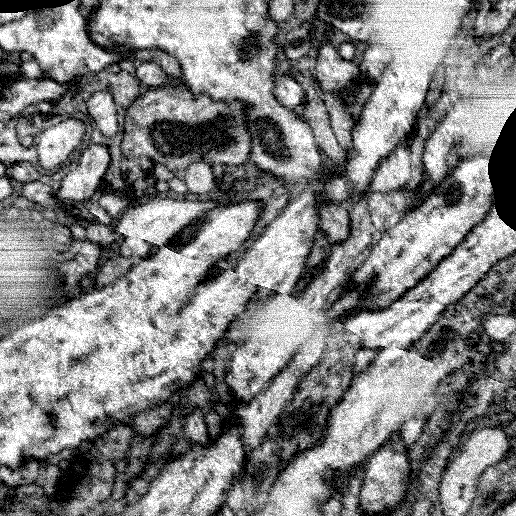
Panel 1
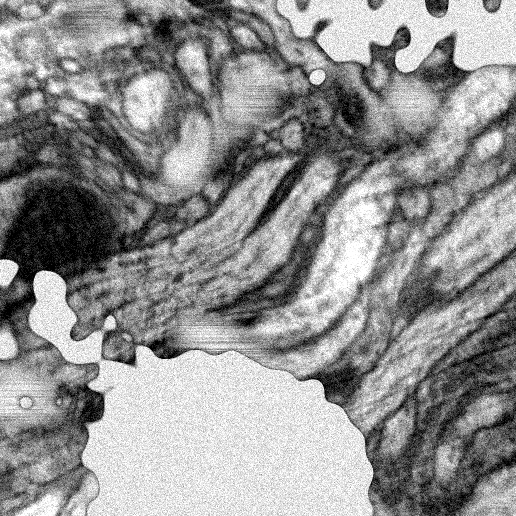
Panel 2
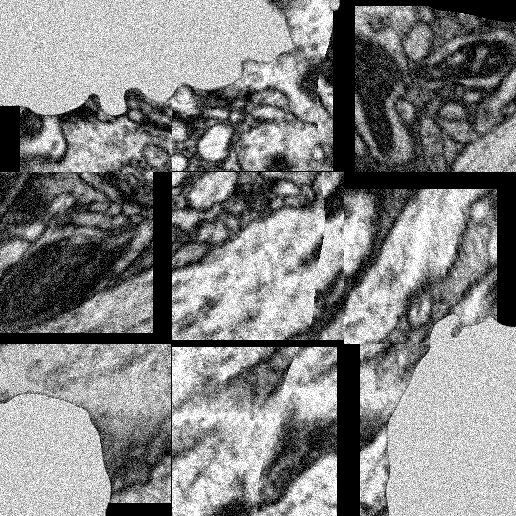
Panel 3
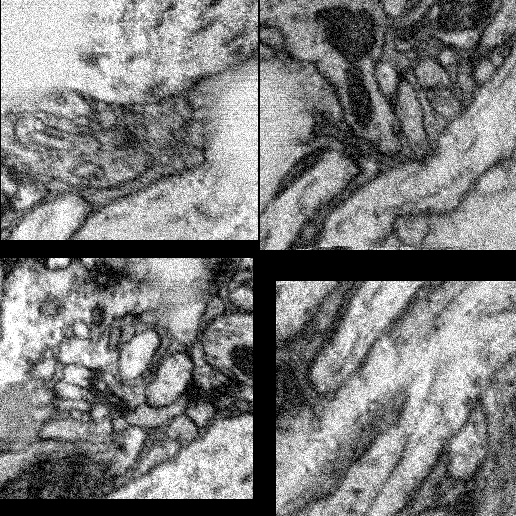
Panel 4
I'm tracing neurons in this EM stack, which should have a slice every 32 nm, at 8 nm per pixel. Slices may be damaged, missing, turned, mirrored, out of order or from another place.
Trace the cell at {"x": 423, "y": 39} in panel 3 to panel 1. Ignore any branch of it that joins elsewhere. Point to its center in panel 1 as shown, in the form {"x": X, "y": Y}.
{"x": 281, "y": 6}

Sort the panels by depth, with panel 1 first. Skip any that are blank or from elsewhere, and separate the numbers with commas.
1, 2, 4, 3

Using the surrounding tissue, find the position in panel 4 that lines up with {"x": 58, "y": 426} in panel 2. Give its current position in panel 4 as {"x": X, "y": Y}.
{"x": 78, "y": 133}

